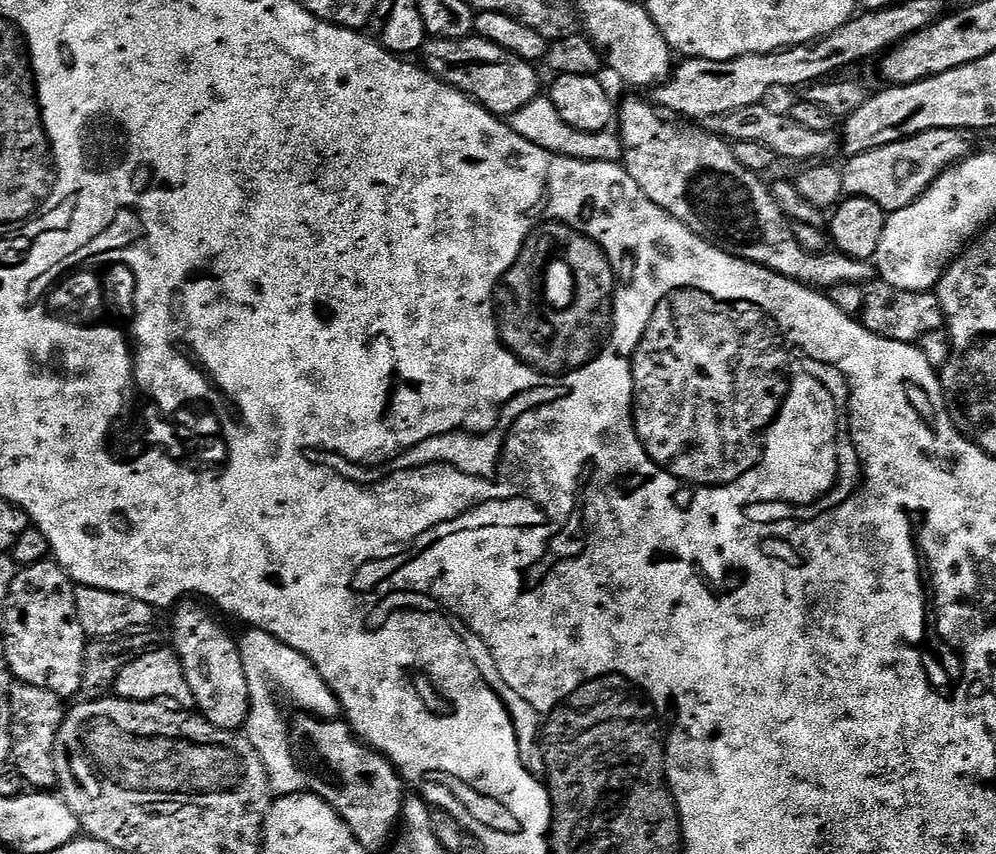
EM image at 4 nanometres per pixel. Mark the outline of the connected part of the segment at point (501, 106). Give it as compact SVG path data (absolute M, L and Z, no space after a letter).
M475 34L460 40L429 39L422 52L428 55L427 67L433 76L439 76L444 83L472 97L494 116L510 118L541 95L540 76L529 61Z

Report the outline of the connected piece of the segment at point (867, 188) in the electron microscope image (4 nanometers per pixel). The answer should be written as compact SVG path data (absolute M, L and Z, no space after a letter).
M958 128L926 130L905 140L878 146L869 152L847 157L843 165L844 190L848 196L861 196L891 214L910 206L948 168L969 155L968 140Z

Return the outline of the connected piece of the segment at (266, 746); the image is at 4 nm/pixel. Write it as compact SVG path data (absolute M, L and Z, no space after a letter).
M249 627L247 631L248 633L244 637L241 635L238 640L240 657L244 663L252 698L246 735L266 766L273 793L277 797L294 796L305 791L305 769L294 751L289 721L287 719L284 721L284 716L280 713L280 704L276 701L276 684L284 692L322 692L322 694L328 692L328 684L315 666L298 650L286 646L281 640L275 640L269 632L264 632L261 628Z

